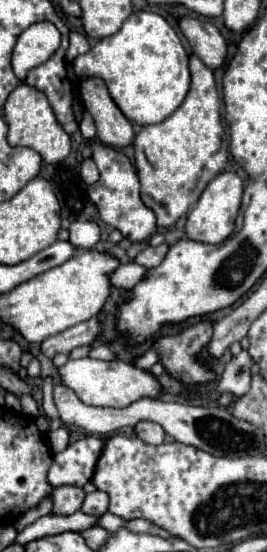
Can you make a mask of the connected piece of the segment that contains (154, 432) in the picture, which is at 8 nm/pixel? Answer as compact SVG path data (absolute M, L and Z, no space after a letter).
M139 421L135 427L135 435L149 443L149 445L161 445L163 443L163 437L165 437L165 431L161 429L161 425L157 423L151 423L151 421Z

